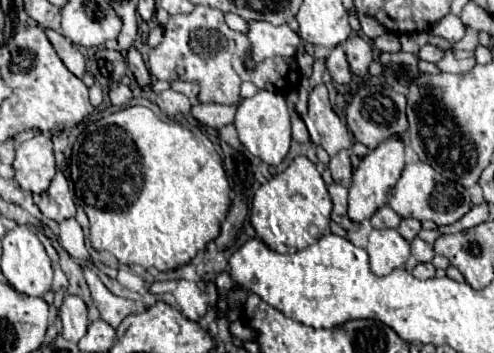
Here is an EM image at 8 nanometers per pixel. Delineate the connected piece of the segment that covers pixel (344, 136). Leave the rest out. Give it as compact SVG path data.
M318 84L310 92L308 102L308 116L314 120L318 132L320 132L320 146L330 154L338 154L344 148L352 146L350 132L342 124L342 120L336 116L336 112L330 108L328 102L328 90L324 84Z

